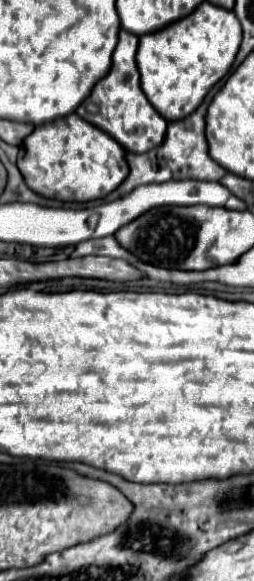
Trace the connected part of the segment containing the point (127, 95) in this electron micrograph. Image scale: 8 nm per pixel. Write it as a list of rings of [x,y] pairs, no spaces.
[[[120,30],[120,42],[112,54],[112,68],[110,72],[94,86],[90,94],[90,102],[98,106],[98,114],[90,114],[86,110],[86,104],[80,104],[76,114],[100,130],[108,132],[116,142],[122,144],[122,148],[142,154],[146,150],[152,150],[154,146],[162,144],[162,138],[166,134],[166,120],[152,108],[148,98],[144,96],[140,88],[140,74],[136,68],[136,48],[138,48],[138,36],[130,34],[126,30]]]

